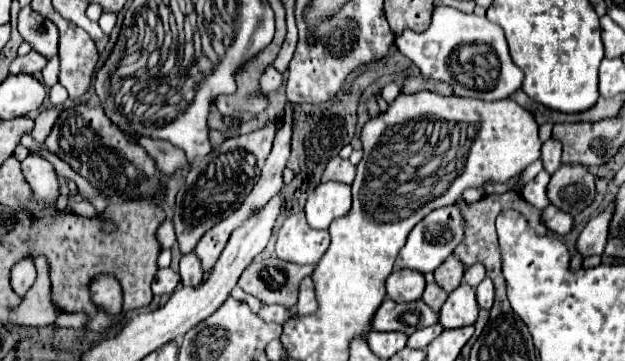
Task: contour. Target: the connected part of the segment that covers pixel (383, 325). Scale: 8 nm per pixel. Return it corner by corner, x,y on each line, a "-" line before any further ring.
389,298
383,300
379,312
375,314
373,328
379,332
399,330
405,334
413,334
425,326
433,326
437,322
437,312
431,310
423,300
397,304

